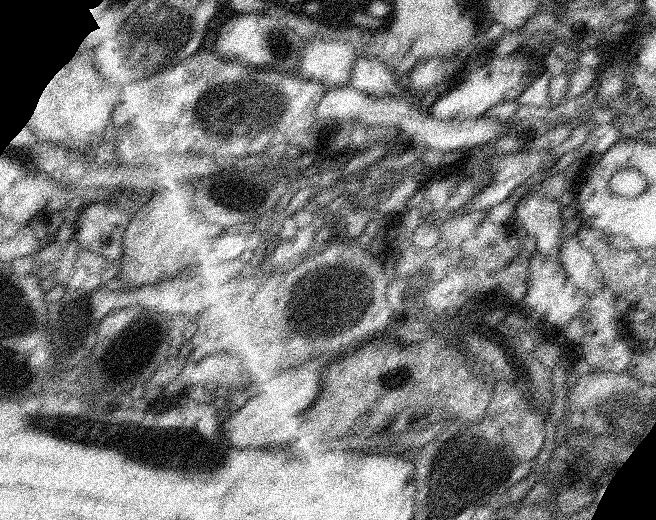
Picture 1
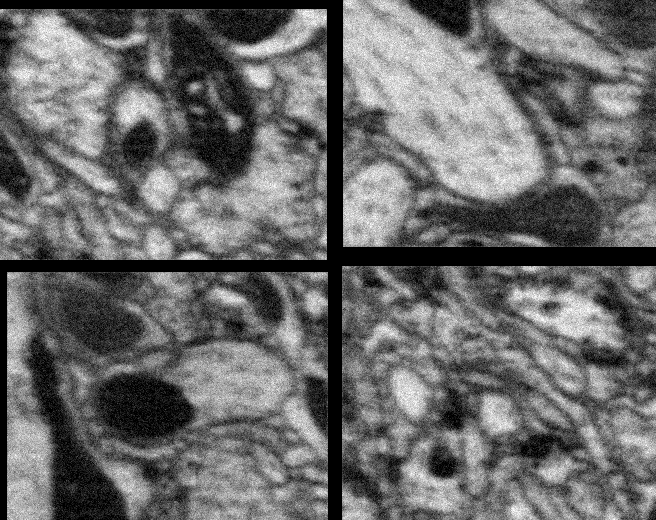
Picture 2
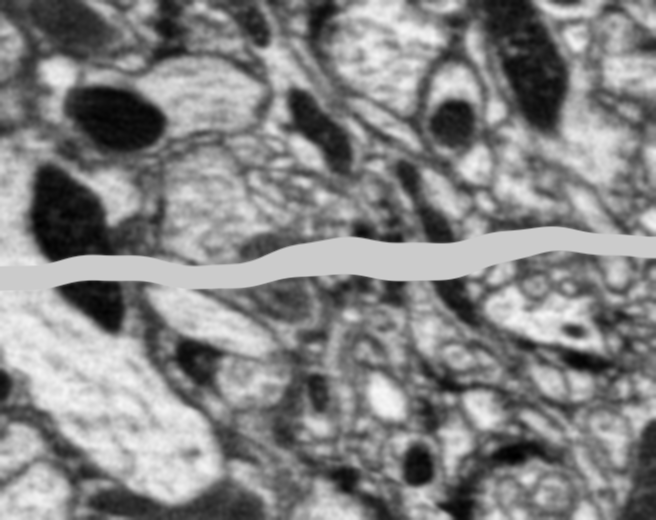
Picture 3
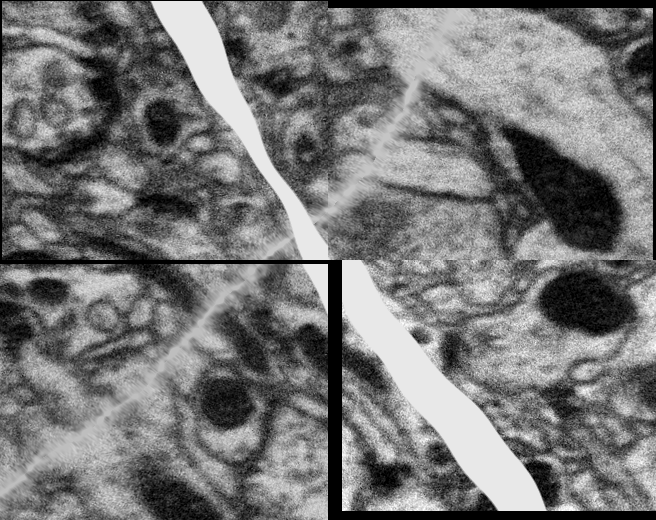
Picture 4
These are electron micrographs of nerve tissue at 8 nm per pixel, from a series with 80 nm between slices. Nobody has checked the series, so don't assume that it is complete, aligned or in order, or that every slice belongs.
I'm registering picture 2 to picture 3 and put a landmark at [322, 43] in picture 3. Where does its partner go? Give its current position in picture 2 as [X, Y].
[2, 66]

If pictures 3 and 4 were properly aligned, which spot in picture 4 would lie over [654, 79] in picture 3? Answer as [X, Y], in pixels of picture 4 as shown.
[26, 515]

